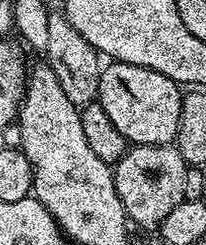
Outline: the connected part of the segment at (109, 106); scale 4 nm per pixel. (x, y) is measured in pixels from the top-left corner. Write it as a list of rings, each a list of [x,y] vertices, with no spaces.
[[[108,62],[99,73],[101,109],[128,144],[171,145],[178,140],[184,92],[180,84],[153,69],[141,65]]]

